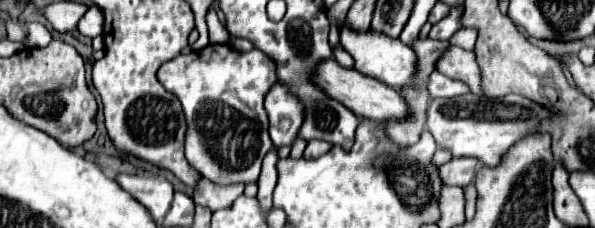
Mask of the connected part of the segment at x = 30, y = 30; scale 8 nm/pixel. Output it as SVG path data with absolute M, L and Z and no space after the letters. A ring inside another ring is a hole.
M31 23L27 27L27 47L47 47L51 43L51 33L39 25L39 23Z

